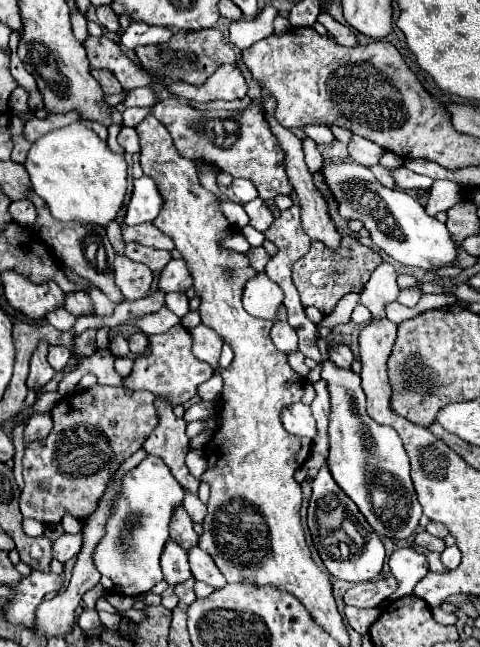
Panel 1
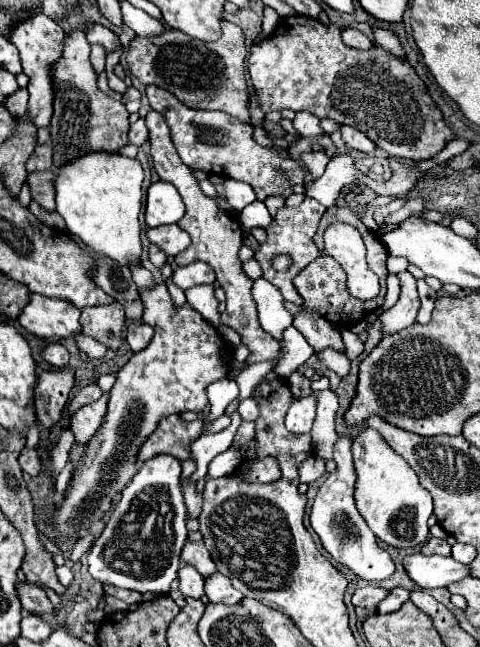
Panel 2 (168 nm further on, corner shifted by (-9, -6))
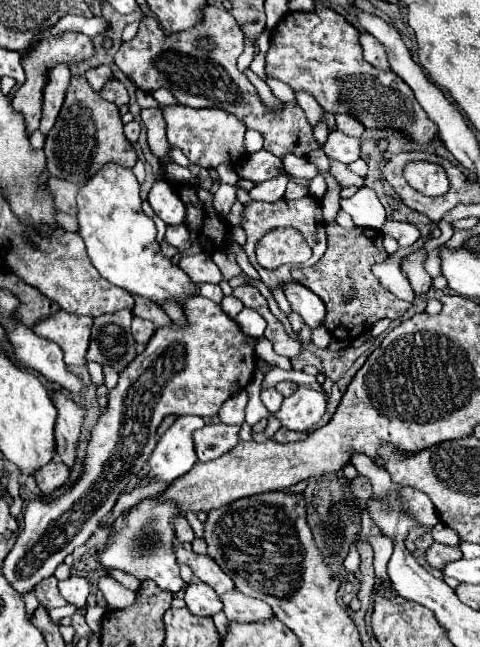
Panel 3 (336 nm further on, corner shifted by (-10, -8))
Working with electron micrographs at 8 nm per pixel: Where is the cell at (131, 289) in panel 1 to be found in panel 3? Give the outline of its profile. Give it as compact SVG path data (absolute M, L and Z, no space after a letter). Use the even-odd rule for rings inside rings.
M190 298L184 304L184 314L188 318L188 326L164 326L154 332L150 338L146 350L130 362L130 366L120 374L120 380L116 388L108 394L108 408L98 420L88 452L84 458L84 472L74 488L66 490L56 500L40 500L34 498L26 506L24 512L24 530L20 532L14 548L4 560L2 574L10 582L10 586L20 594L28 594L34 590L34 586L52 576L54 568L62 564L62 560L72 554L74 548L86 544L86 540L94 534L98 524L110 514L114 508L118 496L124 492L124 488L134 480L134 476L142 470L146 460L150 458L154 446L156 446L156 428L168 414L196 414L202 418L212 418L218 414L220 406L236 392L244 390L248 382L254 376L256 370L256 344L258 338L252 338L244 334L220 304L208 300L208 298Z

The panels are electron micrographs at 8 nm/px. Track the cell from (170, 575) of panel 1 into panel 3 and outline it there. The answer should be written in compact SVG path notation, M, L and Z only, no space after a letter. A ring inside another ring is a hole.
M192 582L186 588L186 596L184 596L188 608L192 614L196 616L208 616L212 618L214 614L222 612L222 602L220 596L204 582Z

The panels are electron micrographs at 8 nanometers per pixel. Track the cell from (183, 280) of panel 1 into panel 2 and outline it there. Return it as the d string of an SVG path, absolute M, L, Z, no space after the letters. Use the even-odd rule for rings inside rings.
M193 262L189 266L179 266L173 272L173 282L181 290L189 290L189 288L199 286L199 284L213 284L215 282L215 272L213 272L213 268L209 264Z

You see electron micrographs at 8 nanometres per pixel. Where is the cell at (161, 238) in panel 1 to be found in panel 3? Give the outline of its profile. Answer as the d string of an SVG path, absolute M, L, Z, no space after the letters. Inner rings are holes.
M178 224L178 226L168 226L166 228L166 242L170 242L172 246L176 246L180 252L186 252L192 242L190 242L190 234L188 234L188 228L184 224Z

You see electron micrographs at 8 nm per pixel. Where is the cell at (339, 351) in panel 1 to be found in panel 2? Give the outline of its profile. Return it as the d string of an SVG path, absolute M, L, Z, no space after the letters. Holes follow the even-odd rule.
M305 310L303 314L297 314L293 320L293 326L297 330L301 330L301 334L307 338L307 342L313 346L315 352L321 352L327 348L333 348L337 352L345 352L341 332L333 330L329 326L329 322L323 316L319 316L317 312Z

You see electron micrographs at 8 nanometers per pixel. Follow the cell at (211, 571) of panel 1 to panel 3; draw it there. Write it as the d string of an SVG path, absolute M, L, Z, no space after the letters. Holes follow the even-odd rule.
M228 592L220 596L220 600L224 604L224 614L230 622L256 622L276 618L266 602L244 596L240 592Z

